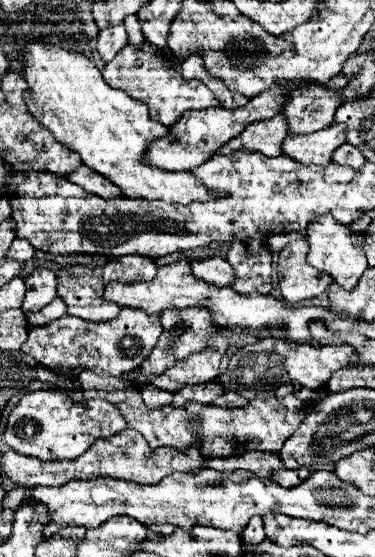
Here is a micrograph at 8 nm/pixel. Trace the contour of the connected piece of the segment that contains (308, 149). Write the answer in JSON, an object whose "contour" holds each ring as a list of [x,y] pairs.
{"contour":[[[331,124],[319,132],[307,136],[287,136],[283,142],[283,154],[293,160],[309,166],[319,164],[327,166],[333,158],[333,152],[345,144],[345,128],[343,124]]]}

